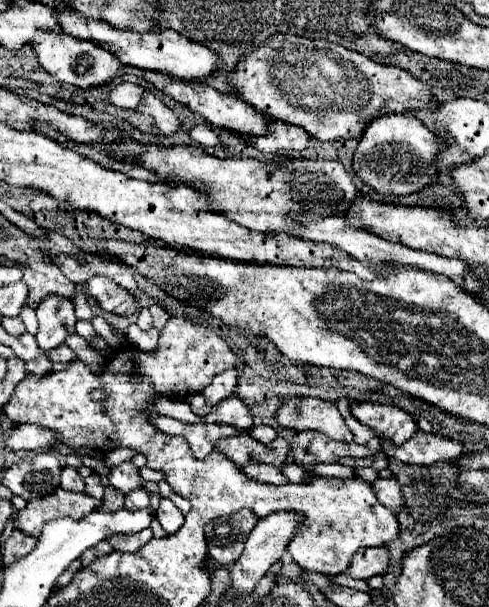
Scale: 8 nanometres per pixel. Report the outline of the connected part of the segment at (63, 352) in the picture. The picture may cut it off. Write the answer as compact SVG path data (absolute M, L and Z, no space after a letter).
M62 344L62 346L58 346L56 350L50 352L50 358L52 358L54 362L72 362L76 356L74 356L74 352L72 352L66 344Z

